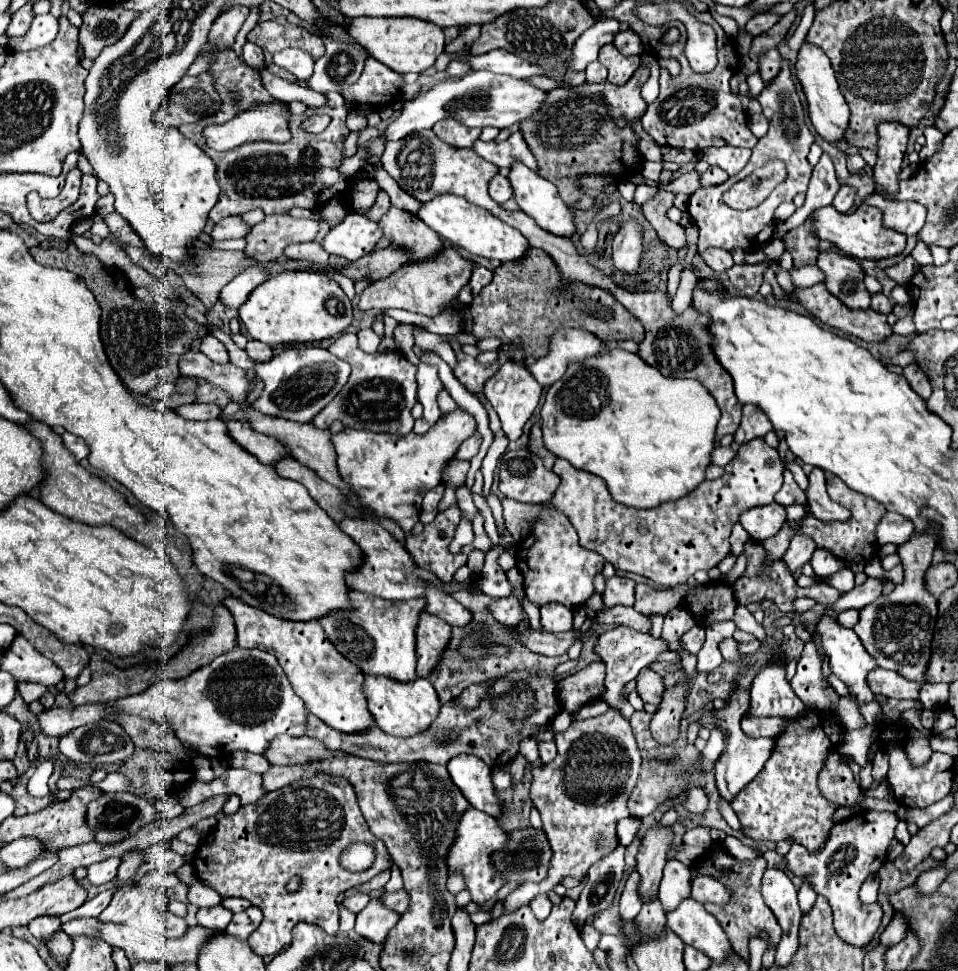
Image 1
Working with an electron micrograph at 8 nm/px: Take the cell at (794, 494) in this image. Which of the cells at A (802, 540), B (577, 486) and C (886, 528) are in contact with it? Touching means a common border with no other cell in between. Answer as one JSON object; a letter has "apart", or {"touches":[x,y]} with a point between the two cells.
{"A":"apart","B":{"touches":[781,486]},"C":"apart"}

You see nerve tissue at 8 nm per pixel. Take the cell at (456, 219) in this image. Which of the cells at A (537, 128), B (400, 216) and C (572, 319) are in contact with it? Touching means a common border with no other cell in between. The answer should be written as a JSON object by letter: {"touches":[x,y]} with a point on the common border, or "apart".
{"A":"apart","B":{"touches":[427,225]},"C":{"touches":[517,260]}}

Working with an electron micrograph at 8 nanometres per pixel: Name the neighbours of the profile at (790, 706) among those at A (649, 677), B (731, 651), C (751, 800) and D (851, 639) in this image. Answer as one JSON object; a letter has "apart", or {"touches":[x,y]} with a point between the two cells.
{"A":"apart","B":"apart","C":{"touches":[798,715]},"D":"apart"}

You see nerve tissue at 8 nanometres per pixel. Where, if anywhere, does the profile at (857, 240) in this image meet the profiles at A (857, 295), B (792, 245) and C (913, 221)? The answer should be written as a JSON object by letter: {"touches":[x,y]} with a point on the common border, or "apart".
{"A":{"touches":[848,255]},"B":{"touches":[810,233]},"C":{"touches":[882,220]}}

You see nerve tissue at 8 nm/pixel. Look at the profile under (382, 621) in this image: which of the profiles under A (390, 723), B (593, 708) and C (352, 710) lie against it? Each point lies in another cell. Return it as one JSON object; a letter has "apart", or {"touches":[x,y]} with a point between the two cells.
{"A":{"touches":[391,678]},"B":"apart","C":{"touches":[339,651]}}

